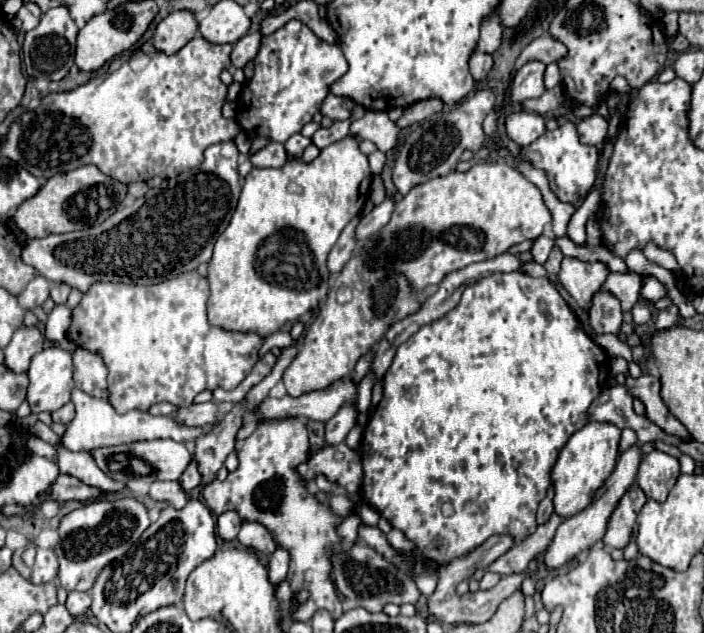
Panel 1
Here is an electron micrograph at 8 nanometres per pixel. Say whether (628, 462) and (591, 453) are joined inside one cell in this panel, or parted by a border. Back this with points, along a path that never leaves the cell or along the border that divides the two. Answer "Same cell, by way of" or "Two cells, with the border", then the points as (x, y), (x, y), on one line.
Two cells, with the border (563, 519), (577, 514), (590, 504), (596, 492), (606, 483), (607, 477), (610, 477), (610, 474), (614, 471), (620, 452)

